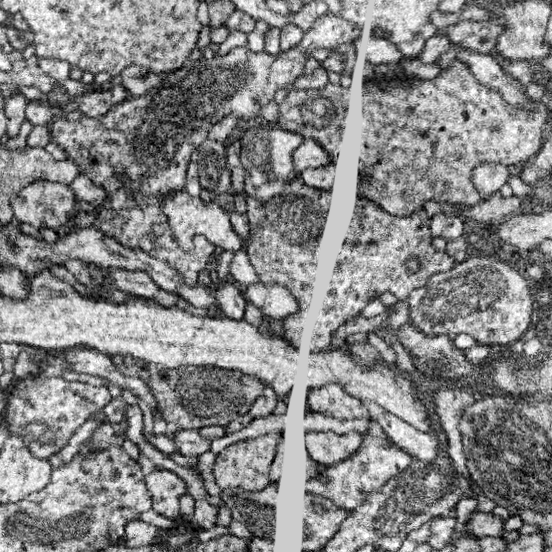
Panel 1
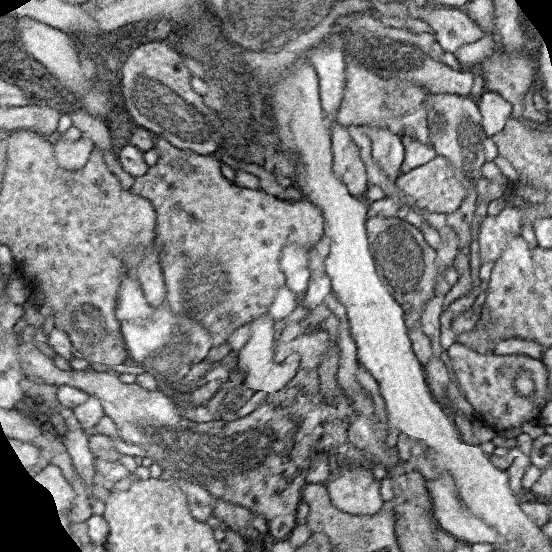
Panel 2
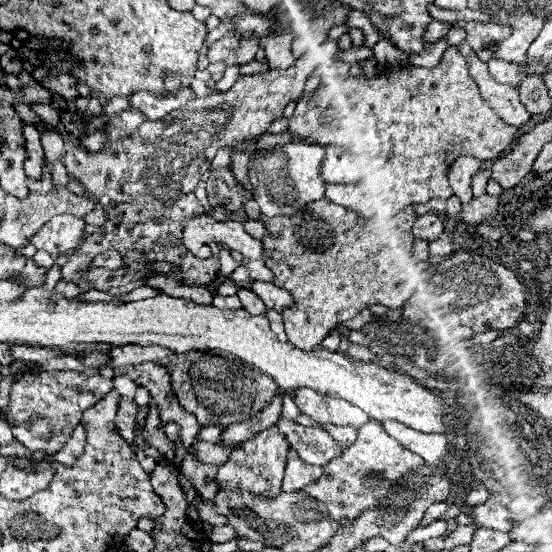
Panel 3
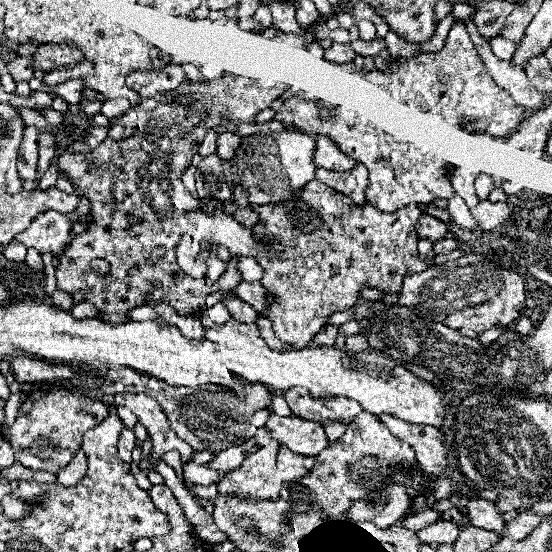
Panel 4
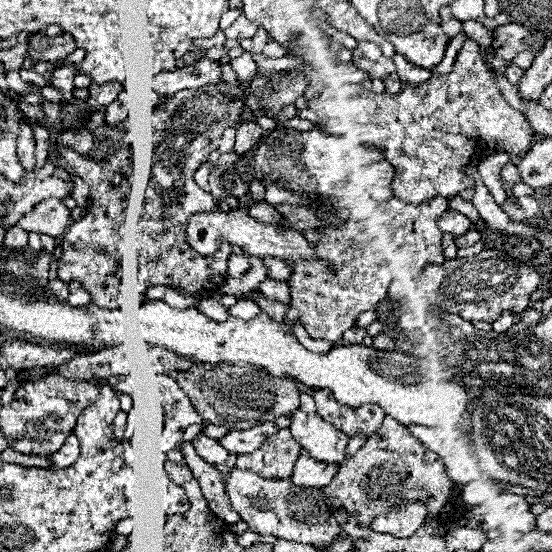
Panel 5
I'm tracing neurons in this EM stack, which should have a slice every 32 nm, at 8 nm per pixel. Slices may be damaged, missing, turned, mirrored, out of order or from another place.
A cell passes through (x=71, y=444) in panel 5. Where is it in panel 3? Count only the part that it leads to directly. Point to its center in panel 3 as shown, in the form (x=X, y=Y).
(x=75, y=448)

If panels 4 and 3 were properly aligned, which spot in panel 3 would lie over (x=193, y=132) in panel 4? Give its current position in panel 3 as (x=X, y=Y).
(x=205, y=150)

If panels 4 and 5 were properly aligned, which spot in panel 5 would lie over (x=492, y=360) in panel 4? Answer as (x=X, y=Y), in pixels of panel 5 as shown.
(x=500, y=353)

